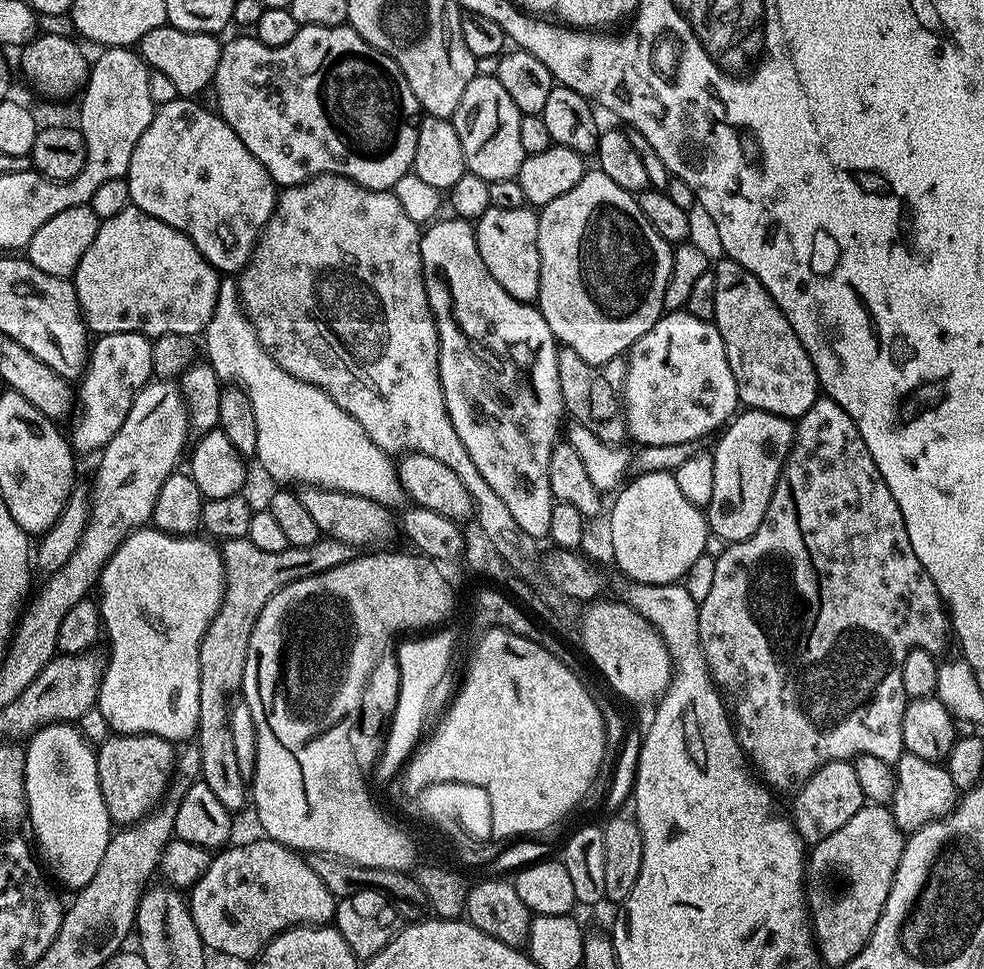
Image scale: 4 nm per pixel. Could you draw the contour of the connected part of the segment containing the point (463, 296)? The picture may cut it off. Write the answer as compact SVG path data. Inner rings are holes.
M440 218L429 223L423 229L420 237L424 285L432 307L432 317L436 319L436 329L440 335L440 381L446 398L446 410L450 414L450 422L454 426L458 438L462 438L462 446L466 446L466 454L470 454L474 466L478 466L478 474L482 474L482 478L486 478L486 482L490 482L494 494L498 494L498 498L502 498L502 502L506 502L506 507L510 509L510 515L514 517L514 522L518 522L518 526L526 535L533 538L541 538L540 536L544 538L548 536L550 530L550 510L554 503L550 490L550 474L548 473L549 454L551 445L558 438L556 431L560 428L560 419L565 419L566 416L556 362L558 341L535 303L524 304L521 300L510 298L510 294L506 294L506 290L502 290L502 286L498 286L498 282L494 282L494 278L490 278L490 270L486 270L486 262L482 262L482 254L478 254L473 225L469 221L459 218L451 219Z

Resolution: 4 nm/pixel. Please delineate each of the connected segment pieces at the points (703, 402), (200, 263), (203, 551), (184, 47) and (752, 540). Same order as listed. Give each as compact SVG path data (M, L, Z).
M686 310L668 312L628 349L622 413L627 435L633 436L637 445L683 444L692 438L688 436L715 433L737 412L734 374L730 374L722 334L712 320L694 318Z
M130 206L126 210L114 214L114 218L106 218L100 222L98 234L94 234L94 242L90 242L90 250L82 254L82 262L78 262L74 283L76 285L76 297L80 303L80 310L84 313L84 321L91 333L105 336L106 334L126 334L127 332L137 332L149 338L155 338L162 334L186 334L195 337L203 333L204 328L210 322L210 318L216 309L216 299L220 289L221 273L213 268L212 263L194 246L194 242L186 234L182 234L174 226L146 214L141 208Z
M145 526L130 533L118 546L118 550L106 562L106 566L100 571L98 581L98 607L102 621L103 631L108 634L108 640L112 643L112 653L108 656L108 664L103 669L100 678L100 699L98 709L103 718L108 723L109 729L113 733L126 736L160 736L163 740L179 742L179 740L191 741L196 734L198 726L199 706L198 690L200 689L200 663L198 654L200 653L200 639L204 637L204 630L211 619L211 614L219 608L219 603L224 594L224 559L220 556L220 548L207 539L183 538L177 536L167 536L155 526Z
M165 22L140 39L138 51L153 73L161 72L172 83L177 97L196 98L207 84L209 87L213 83L222 47L221 41L216 40L219 39L213 33L178 30Z
M817 398L810 410L806 410L806 414L795 421L788 455L780 469L780 477L774 486L766 516L762 518L762 526L758 526L750 538L728 544L725 549L724 553L716 556L710 594L699 601L700 645L708 668L712 671L712 681L726 697L740 748L758 773L759 779L769 789L781 788L791 793L815 776L822 766L835 760L851 761L857 756L873 756L895 765L905 753L902 718L904 707L910 703L902 686L902 666L915 648L940 654L948 644L948 636L950 640L950 621L946 605L930 574L926 574L922 562L918 562L918 554L914 554L914 546L910 546L910 534L906 534L902 510L898 510L898 502L894 502L890 486L886 486L878 466L874 466L870 450L866 450L866 442L862 442L862 434L858 434L858 426L850 414L838 406L838 402L831 398Z

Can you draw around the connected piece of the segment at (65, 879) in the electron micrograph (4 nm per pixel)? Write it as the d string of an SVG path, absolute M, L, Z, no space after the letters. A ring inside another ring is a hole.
M71 723L48 724L32 733L24 748L24 757L28 802L26 820L29 825L32 823L39 859L49 875L66 887L71 890L84 888L86 882L94 878L102 854L106 854L110 835L110 821L104 809L93 745L82 737L79 727Z

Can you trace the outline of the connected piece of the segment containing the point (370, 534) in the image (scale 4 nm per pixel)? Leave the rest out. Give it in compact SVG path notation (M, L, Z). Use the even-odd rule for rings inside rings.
M304 486L298 495L302 506L318 526L321 537L331 538L354 550L380 550L398 536L398 516L393 509L382 506L365 496L349 492L334 492L329 488Z

